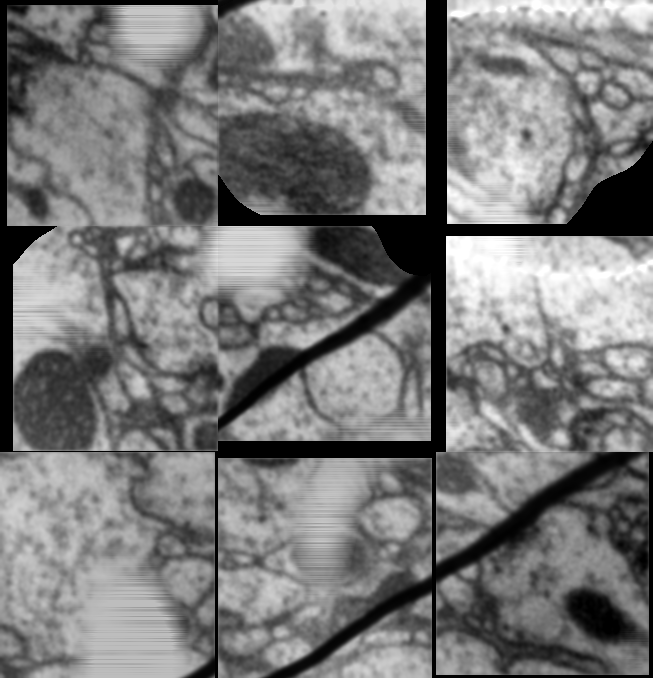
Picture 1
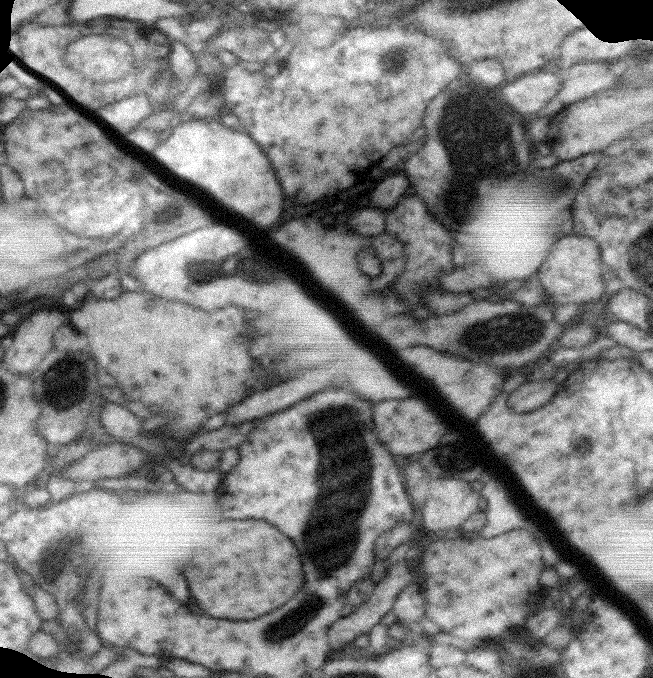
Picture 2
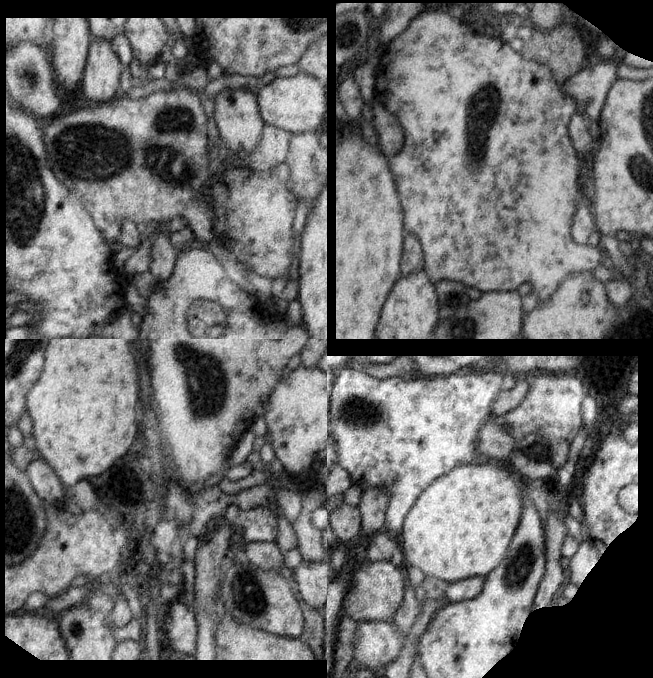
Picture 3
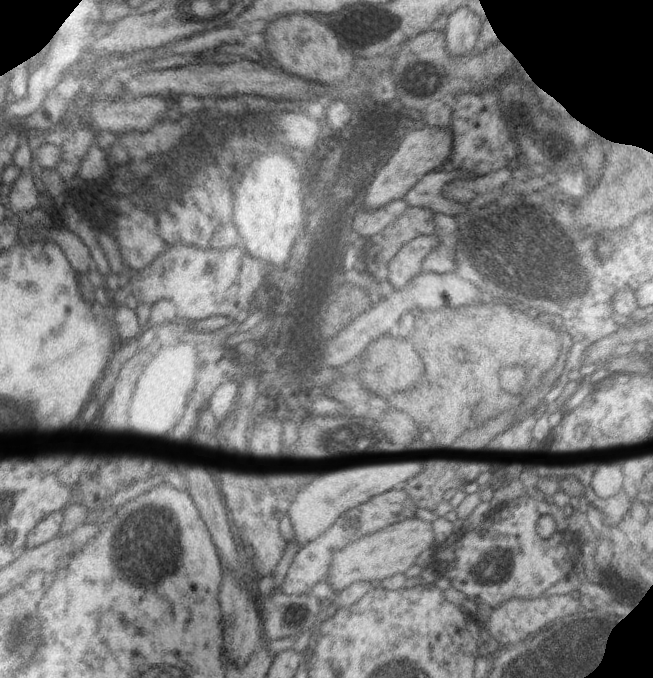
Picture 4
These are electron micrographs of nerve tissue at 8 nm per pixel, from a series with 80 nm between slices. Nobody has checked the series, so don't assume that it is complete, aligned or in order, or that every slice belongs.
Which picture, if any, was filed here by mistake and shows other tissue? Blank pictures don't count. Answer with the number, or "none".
4

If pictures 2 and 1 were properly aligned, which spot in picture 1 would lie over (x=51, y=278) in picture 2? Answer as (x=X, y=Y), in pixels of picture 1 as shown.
(x=601, y=56)

